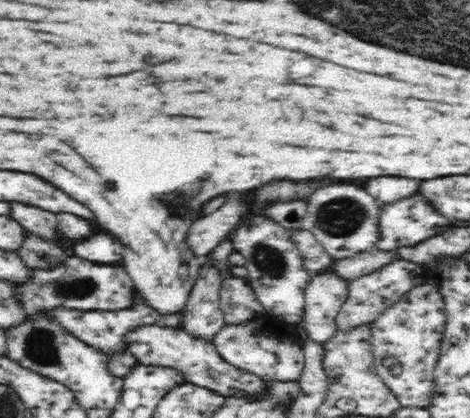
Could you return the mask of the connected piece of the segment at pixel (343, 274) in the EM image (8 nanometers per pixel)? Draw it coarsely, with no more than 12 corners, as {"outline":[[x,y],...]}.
{"outline":[[370,249],[336,261],[349,282],[398,260],[394,251]]}

